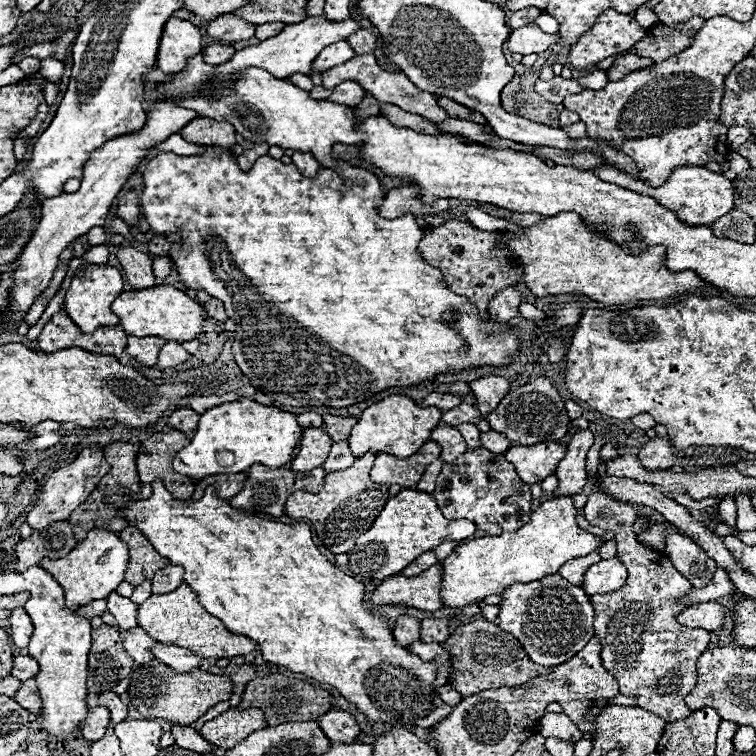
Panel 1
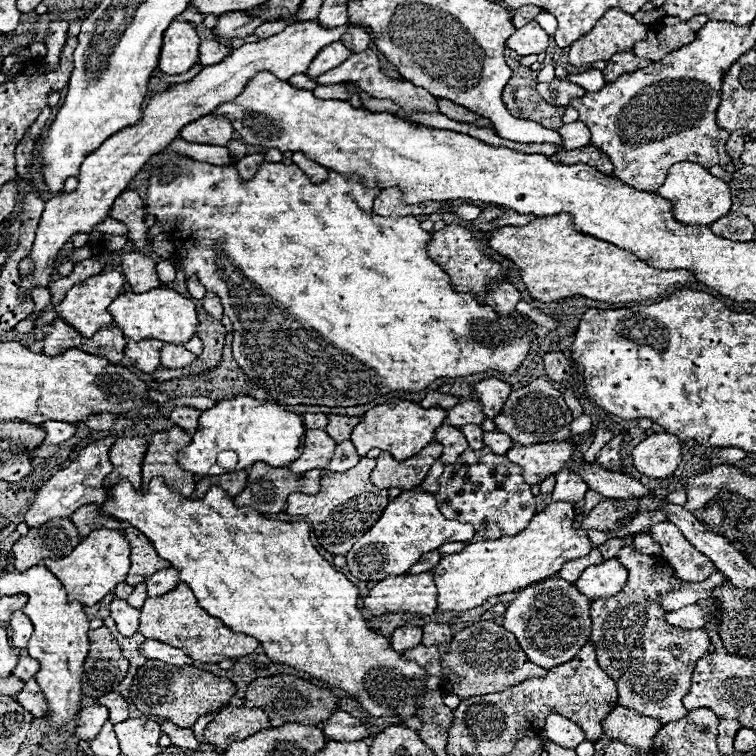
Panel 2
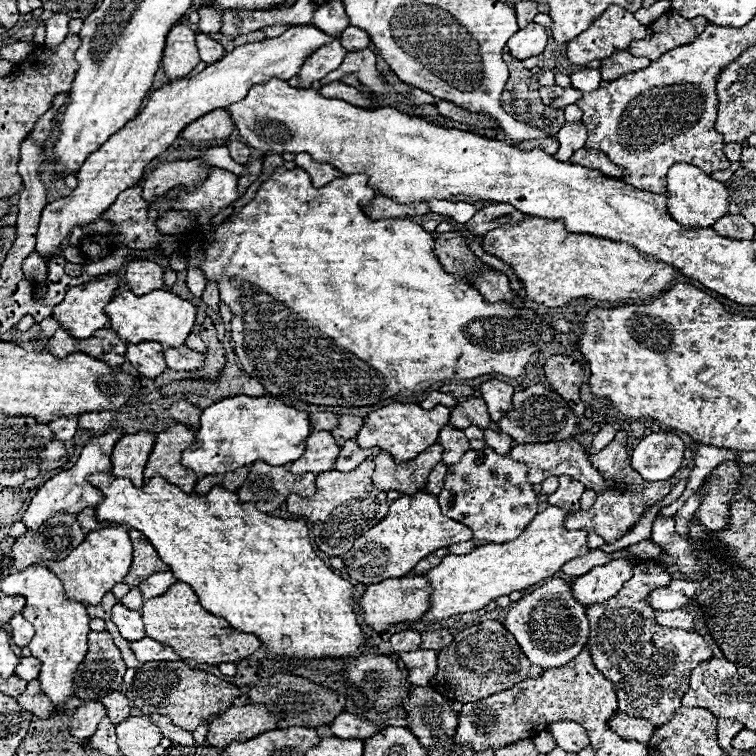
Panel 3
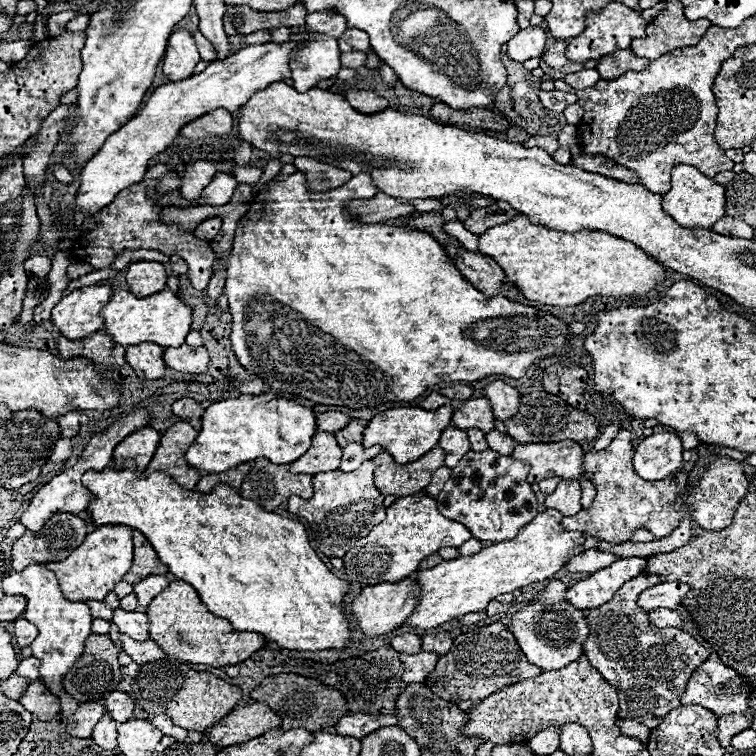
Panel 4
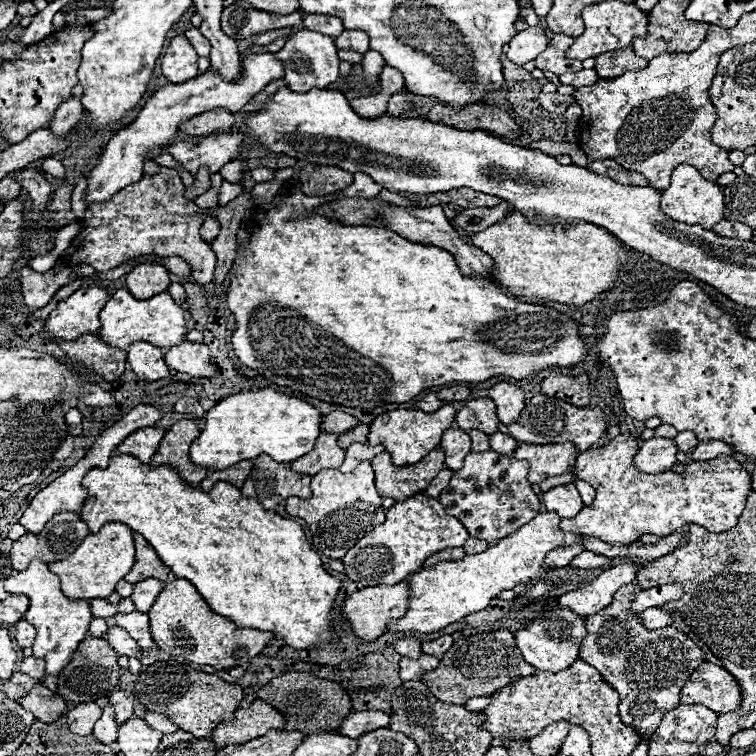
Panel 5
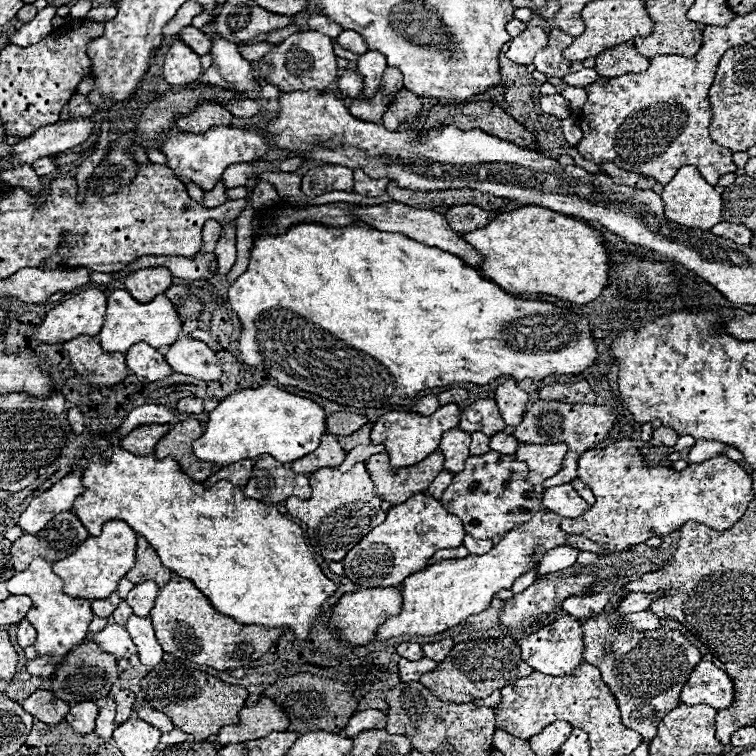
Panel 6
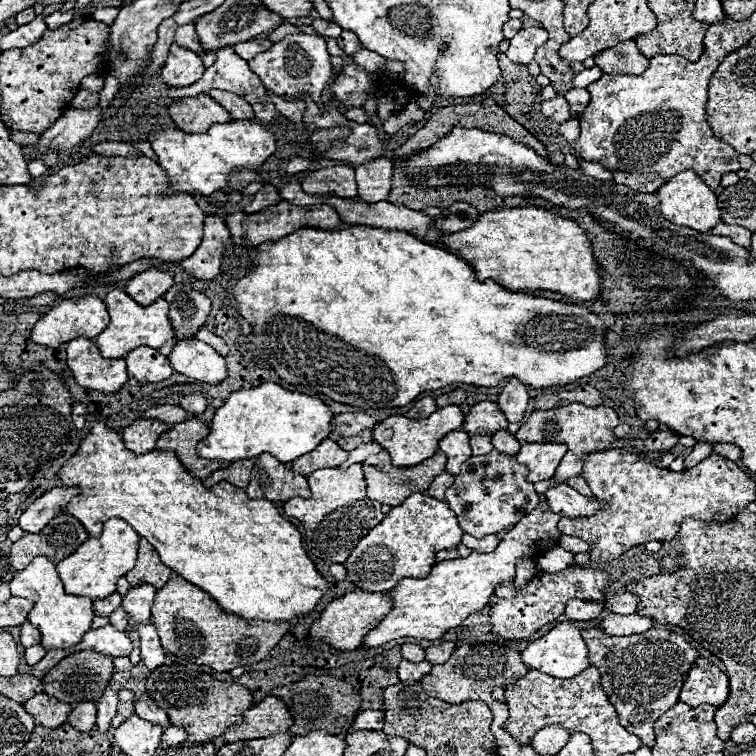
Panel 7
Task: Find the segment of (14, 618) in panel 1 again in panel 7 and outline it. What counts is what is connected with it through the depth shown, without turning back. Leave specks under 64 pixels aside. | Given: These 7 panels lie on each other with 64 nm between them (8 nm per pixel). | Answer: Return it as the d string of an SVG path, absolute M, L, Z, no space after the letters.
M26 622L26 624L22 624L22 634L20 634L20 642L22 642L22 646L34 646L34 644L38 644L38 640L42 640L42 634L30 624L30 622Z

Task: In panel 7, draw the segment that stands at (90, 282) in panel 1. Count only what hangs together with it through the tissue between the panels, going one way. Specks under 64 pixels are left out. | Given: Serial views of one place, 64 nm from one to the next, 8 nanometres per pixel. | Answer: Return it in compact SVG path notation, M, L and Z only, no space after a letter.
M82 296L74 300L64 300L58 306L54 306L48 314L44 314L32 328L32 342L46 346L46 348L58 348L60 344L66 344L78 336L96 338L108 324L108 312L104 302L98 296Z

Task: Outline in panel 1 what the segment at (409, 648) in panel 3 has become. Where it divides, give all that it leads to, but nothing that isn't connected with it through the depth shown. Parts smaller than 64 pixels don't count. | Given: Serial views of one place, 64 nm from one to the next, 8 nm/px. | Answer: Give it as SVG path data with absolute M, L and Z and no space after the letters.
M400 616L392 634L394 634L396 644L406 648L406 646L414 644L414 640L420 640L420 624L412 616Z

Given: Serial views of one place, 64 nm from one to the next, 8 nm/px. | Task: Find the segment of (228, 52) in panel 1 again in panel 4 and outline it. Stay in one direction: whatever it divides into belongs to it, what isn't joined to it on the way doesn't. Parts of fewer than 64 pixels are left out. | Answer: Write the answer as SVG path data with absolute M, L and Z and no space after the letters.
M194 30L192 32L192 36L194 36L194 40L196 40L196 46L198 46L198 52L200 52L200 58L202 60L208 60L208 62L212 62L214 60L214 46L212 46L212 42L210 40L206 40L198 30Z

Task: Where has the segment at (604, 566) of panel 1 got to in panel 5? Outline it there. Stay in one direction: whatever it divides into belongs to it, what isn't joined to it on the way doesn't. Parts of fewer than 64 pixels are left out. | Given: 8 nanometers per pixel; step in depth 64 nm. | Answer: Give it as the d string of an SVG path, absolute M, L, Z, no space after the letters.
M620 564L614 566L606 572L602 572L594 582L572 590L564 596L558 598L558 602L564 608L570 608L572 612L578 612L582 618L592 616L600 612L610 600L614 598L614 592L626 584L630 584L636 576L636 566L634 564Z

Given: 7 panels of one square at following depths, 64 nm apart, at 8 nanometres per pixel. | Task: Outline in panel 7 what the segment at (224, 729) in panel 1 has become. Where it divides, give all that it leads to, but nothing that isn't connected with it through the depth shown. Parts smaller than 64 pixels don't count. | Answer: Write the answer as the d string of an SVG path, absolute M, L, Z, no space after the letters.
M266 696L260 704L244 712L244 722L240 726L228 728L224 734L226 742L250 740L250 738L266 738L284 734L294 724L286 702L274 696Z

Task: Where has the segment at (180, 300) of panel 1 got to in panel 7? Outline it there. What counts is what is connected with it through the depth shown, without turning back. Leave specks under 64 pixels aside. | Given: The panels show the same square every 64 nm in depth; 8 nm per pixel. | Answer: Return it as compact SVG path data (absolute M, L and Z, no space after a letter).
M112 290L106 294L104 304L110 314L110 324L102 334L98 334L96 346L104 358L124 358L128 352L132 352L138 346L150 346L150 348L160 348L162 344L170 342L174 338L170 320L168 320L168 302L164 298L156 300L150 306L140 306L136 304L124 290Z

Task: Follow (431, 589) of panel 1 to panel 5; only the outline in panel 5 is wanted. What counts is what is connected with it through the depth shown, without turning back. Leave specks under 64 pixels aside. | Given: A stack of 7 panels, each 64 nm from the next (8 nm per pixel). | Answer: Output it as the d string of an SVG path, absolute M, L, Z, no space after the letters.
M402 580L396 586L388 586L388 584L368 586L368 588L362 588L354 594L346 596L344 606L342 606L342 614L350 622L354 634L360 640L372 642L386 632L386 624L390 620L396 620L402 616L402 612L406 612L406 606L408 606L408 580Z

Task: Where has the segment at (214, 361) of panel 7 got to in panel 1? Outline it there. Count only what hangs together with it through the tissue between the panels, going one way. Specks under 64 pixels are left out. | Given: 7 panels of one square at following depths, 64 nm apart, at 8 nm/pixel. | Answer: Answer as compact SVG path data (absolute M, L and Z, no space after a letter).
M166 342L160 348L160 356L158 356L158 368L172 368L178 364L184 364L186 360L190 360L190 354L178 344L178 342Z

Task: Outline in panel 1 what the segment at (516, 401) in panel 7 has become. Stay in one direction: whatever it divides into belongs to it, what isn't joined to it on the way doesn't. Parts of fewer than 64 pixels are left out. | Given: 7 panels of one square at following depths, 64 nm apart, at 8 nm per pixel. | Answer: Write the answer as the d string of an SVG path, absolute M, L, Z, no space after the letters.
M484 376L474 382L470 382L472 394L476 396L478 410L482 416L488 416L496 406L502 402L502 398L510 392L510 384L500 376Z

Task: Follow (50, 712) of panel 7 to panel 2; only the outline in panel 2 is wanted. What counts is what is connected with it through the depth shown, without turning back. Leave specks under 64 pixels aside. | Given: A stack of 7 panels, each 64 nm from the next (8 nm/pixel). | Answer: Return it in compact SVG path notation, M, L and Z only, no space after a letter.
M28 680L24 690L16 696L18 704L22 704L22 708L26 708L34 718L42 718L46 716L48 712L48 704L46 704L46 698L42 696L36 680Z

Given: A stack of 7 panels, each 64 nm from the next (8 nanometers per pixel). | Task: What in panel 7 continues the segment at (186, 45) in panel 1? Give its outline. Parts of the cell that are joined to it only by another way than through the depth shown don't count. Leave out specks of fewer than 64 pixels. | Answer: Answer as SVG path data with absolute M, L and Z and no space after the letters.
M172 44L170 54L162 68L162 78L172 88L184 88L196 84L202 78L204 70L206 68L202 64L202 58L196 52Z

